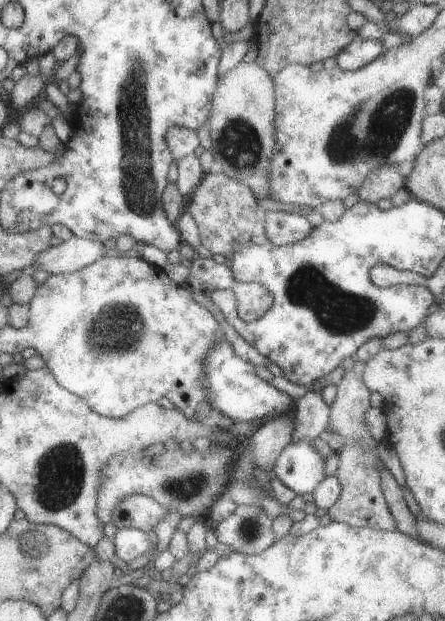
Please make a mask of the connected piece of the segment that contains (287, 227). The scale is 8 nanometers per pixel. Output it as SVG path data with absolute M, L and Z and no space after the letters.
M260 211L264 234L273 246L287 246L306 239L314 228L305 216L295 213Z

